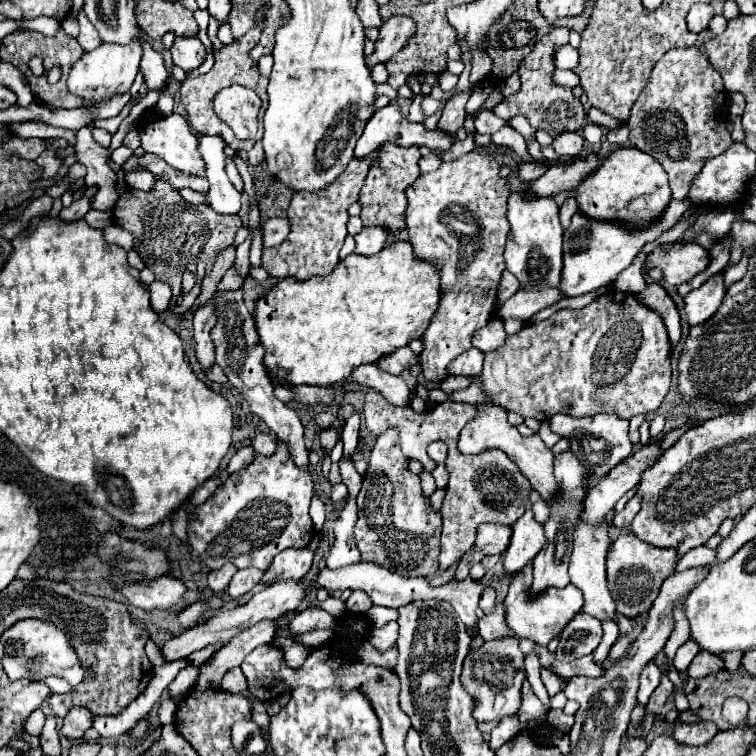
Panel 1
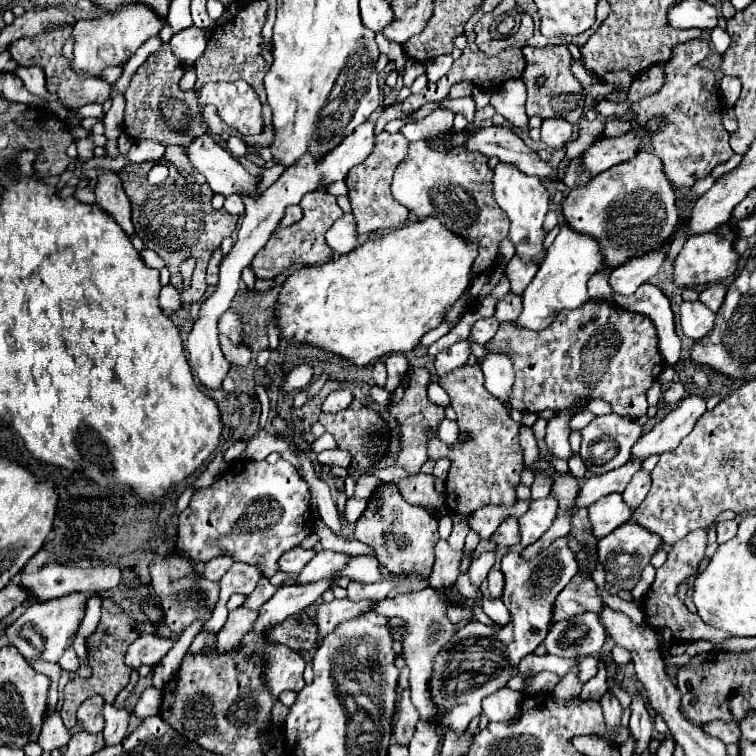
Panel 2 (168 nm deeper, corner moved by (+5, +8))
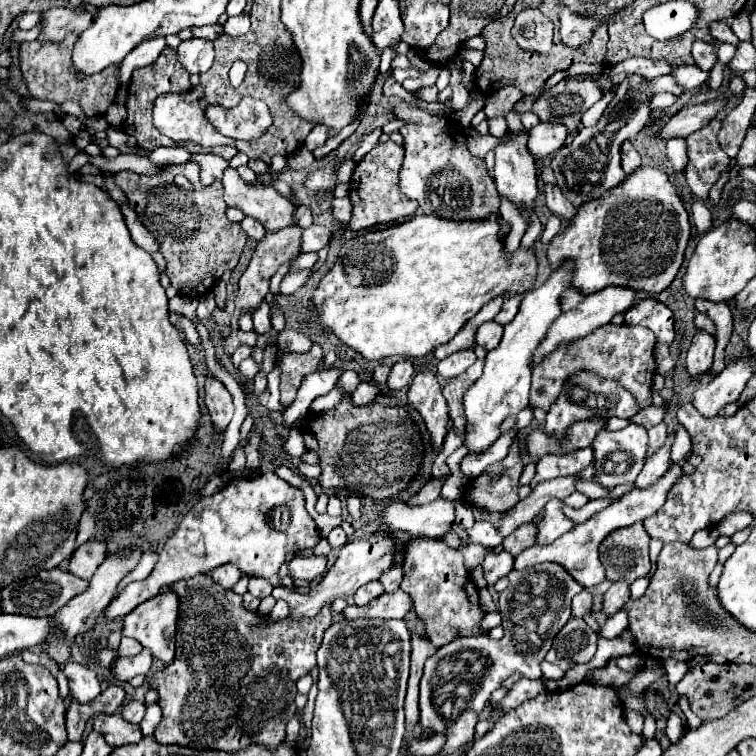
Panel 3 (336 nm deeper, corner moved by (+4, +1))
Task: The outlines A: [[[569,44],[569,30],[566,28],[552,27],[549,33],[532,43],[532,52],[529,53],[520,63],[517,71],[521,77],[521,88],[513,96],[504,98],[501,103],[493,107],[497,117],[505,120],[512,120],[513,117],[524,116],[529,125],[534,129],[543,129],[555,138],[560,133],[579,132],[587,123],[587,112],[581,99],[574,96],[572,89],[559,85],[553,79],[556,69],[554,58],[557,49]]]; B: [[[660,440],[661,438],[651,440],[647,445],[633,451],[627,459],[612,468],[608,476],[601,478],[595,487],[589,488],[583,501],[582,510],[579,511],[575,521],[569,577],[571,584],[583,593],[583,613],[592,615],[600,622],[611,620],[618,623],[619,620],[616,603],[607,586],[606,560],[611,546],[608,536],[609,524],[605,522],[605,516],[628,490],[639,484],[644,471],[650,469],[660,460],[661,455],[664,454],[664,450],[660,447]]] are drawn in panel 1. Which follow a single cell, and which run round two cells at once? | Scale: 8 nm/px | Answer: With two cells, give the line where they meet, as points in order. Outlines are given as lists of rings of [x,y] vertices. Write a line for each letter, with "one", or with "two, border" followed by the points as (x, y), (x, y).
A: one
B: two, border (582, 509), (580, 515), (587, 522), (605, 522)

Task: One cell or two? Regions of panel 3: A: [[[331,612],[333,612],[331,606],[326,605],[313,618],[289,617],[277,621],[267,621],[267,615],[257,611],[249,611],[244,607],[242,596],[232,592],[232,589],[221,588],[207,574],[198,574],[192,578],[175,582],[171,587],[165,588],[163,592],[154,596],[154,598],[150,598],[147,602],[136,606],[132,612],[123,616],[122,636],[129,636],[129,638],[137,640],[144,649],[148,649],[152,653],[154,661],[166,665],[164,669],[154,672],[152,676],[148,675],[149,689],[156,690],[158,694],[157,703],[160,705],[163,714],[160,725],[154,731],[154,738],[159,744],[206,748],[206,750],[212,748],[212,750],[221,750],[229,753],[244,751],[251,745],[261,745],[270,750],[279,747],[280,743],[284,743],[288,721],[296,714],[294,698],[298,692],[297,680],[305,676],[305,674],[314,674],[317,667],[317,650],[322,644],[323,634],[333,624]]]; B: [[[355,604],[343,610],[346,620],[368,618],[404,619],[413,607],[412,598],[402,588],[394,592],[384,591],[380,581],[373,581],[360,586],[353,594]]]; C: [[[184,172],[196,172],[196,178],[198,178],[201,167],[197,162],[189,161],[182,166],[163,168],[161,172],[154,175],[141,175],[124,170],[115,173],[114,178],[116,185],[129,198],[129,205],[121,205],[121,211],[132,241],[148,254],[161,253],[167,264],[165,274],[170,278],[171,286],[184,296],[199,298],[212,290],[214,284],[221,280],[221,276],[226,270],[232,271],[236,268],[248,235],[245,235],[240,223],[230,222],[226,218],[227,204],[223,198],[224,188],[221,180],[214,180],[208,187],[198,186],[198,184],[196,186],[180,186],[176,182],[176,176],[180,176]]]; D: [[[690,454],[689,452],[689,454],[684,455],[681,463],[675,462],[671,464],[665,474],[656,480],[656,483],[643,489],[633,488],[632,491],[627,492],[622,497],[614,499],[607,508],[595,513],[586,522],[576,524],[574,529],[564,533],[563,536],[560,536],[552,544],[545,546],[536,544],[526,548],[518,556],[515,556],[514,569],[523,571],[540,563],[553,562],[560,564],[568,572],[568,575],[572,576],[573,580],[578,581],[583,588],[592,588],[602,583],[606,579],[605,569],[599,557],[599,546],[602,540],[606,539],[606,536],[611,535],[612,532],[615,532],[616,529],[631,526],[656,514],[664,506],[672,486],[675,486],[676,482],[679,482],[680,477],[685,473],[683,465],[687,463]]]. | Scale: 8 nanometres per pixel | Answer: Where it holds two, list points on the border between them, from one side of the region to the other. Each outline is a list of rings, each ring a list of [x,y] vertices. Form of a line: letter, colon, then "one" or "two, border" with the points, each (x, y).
A: two, border (171, 587), (178, 600), (178, 617), (174, 634), (174, 657), (166, 665)
B: two, border (385, 591), (364, 605), (355, 604)
C: two, border (128, 206), (135, 211), (138, 220), (155, 237), (159, 245), (159, 252)
D: one

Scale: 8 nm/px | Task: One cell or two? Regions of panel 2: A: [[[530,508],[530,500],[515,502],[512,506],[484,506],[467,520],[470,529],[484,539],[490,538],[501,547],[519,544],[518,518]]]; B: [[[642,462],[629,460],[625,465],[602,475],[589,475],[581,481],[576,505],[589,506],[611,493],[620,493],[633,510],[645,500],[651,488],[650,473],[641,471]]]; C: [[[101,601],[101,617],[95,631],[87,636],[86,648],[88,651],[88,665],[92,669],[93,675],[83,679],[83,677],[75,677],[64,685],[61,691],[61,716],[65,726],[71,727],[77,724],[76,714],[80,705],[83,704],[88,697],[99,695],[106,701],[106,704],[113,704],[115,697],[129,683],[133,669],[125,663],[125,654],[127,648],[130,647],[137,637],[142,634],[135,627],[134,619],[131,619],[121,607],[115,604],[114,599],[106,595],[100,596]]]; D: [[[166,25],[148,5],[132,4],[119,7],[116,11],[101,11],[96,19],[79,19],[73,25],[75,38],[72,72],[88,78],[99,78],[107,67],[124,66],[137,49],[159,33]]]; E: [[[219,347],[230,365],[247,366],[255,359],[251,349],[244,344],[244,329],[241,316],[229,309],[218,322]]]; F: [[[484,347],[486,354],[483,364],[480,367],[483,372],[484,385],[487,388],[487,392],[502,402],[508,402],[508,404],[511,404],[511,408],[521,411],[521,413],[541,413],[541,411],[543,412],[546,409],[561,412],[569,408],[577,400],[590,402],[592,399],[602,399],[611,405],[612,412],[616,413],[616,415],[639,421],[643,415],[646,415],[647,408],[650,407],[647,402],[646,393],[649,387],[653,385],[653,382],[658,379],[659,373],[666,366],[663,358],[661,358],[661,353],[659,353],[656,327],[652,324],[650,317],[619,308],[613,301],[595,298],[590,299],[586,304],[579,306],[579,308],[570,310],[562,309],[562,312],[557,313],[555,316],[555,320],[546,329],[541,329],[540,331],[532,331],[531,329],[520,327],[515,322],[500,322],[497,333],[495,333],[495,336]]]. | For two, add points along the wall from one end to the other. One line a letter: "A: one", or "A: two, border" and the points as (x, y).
A: two, border (517, 518), (508, 515), (491, 533), (490, 538)
B: two, border (640, 470), (632, 475), (622, 493)
C: one
D: one
E: two, border (219, 334), (224, 334), (236, 344), (243, 344)
F: two, border (486, 352), (502, 352), (512, 363), (513, 383), (510, 388), (508, 401)

